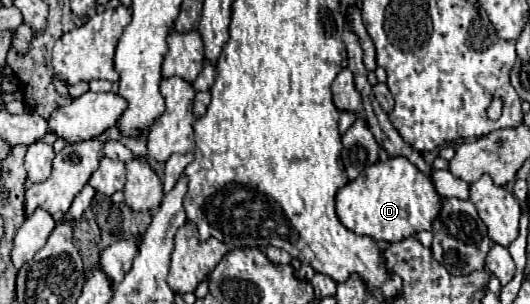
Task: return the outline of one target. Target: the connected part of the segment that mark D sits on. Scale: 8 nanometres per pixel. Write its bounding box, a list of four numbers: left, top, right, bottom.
[335,156,441,242]

